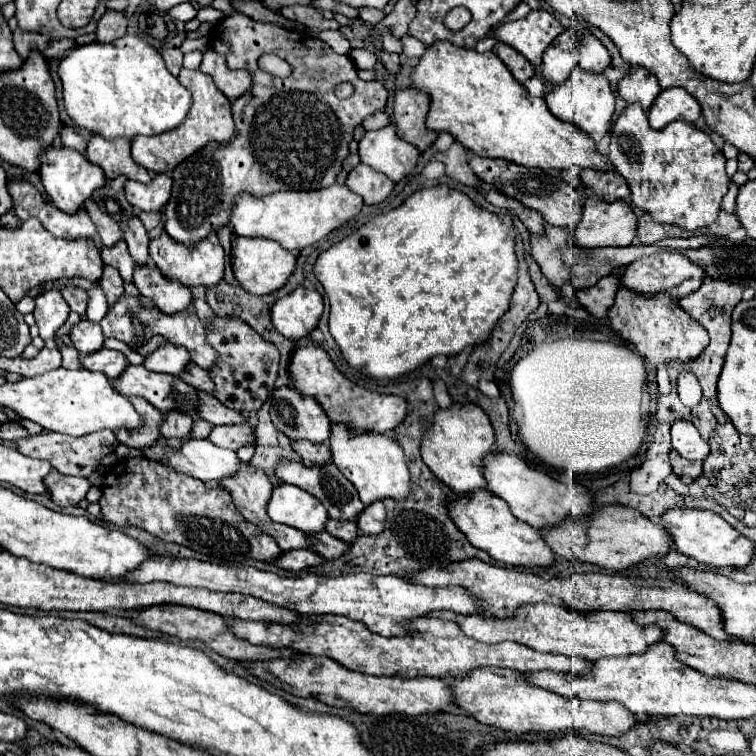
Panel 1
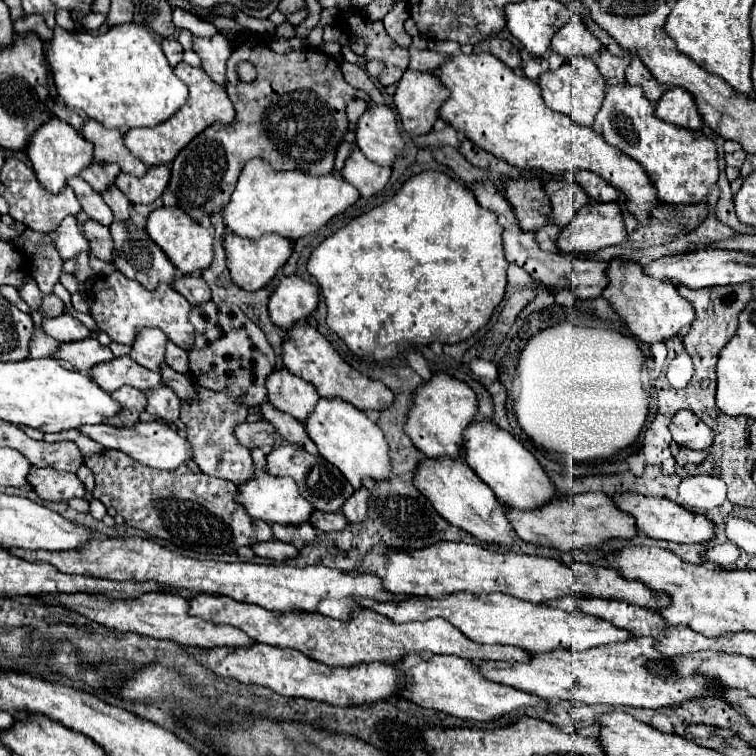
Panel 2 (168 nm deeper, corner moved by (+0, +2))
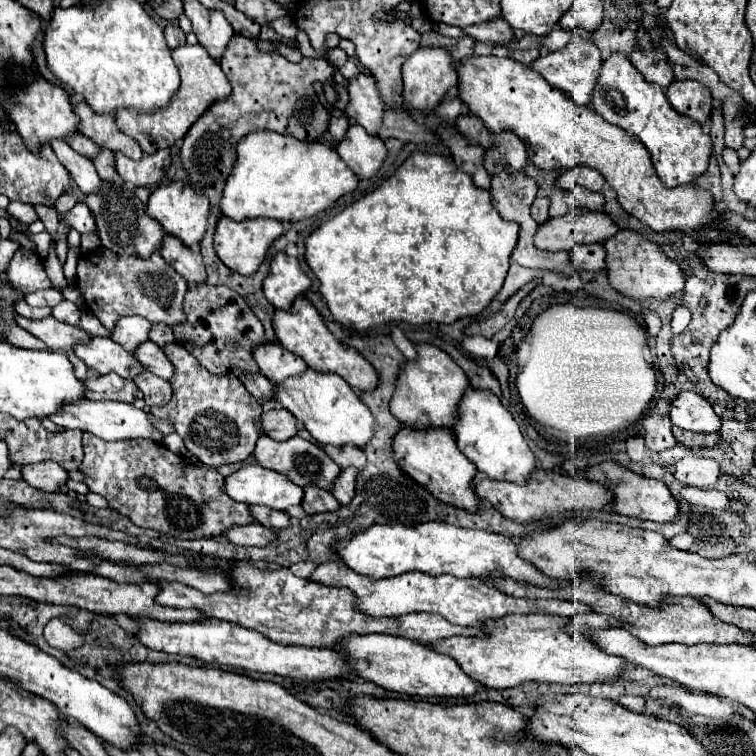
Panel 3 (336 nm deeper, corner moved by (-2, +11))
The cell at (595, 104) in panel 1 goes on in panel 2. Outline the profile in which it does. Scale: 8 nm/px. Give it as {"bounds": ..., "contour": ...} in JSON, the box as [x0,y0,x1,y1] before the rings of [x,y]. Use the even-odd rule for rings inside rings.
{"bounds":[539,57,607,127],"contour":[[[575,57],[573,61],[565,61],[557,71],[547,71],[539,77],[539,87],[543,91],[543,99],[549,109],[557,109],[567,113],[579,125],[593,127],[595,115],[603,105],[607,83],[595,63],[589,57]]]}

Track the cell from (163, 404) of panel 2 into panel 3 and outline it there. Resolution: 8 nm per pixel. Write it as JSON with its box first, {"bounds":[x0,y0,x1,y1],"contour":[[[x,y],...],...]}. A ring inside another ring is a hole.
{"bounds":[133,372,171,406],"contour":[[[141,372],[133,378],[137,388],[145,394],[145,404],[149,406],[165,406],[171,400],[171,384],[151,372]]]}

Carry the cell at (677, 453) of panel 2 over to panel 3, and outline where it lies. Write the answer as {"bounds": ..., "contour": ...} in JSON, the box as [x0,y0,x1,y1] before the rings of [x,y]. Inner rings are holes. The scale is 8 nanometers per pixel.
{"bounds":[673,426,719,448],"contour":[[[673,426],[673,432],[677,442],[681,442],[685,448],[713,448],[719,444],[719,434],[697,434],[677,426]]]}

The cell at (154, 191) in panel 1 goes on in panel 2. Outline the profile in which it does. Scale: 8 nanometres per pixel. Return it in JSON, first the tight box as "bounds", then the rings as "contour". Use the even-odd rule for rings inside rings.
{"bounds":[115,165,171,205],"contour":[[[157,165],[157,167],[149,167],[147,175],[141,179],[127,175],[127,173],[121,173],[117,177],[115,185],[125,193],[125,197],[133,205],[137,205],[137,203],[149,205],[163,195],[163,191],[167,189],[169,177],[171,177],[169,165]]]}

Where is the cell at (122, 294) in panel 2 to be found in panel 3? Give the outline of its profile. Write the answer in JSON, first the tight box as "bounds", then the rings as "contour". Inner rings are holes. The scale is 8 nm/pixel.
{"bounds":[77,248,187,330],"contour":[[[107,248],[87,252],[77,264],[77,288],[89,310],[107,330],[113,330],[121,316],[143,316],[149,322],[163,322],[169,326],[183,322],[181,306],[187,292],[187,282],[171,264],[163,260],[159,252],[153,252],[149,258],[119,256]]]}

